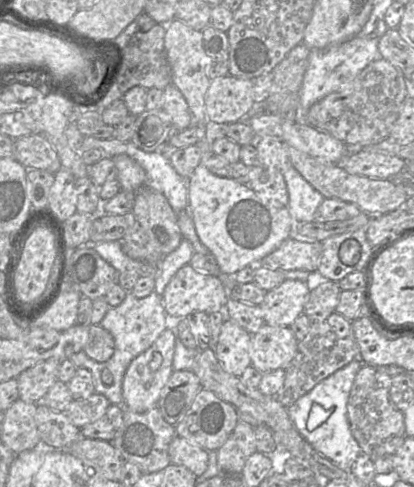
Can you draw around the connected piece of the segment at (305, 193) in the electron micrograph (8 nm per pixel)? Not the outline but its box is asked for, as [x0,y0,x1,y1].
[282,166,323,223]

